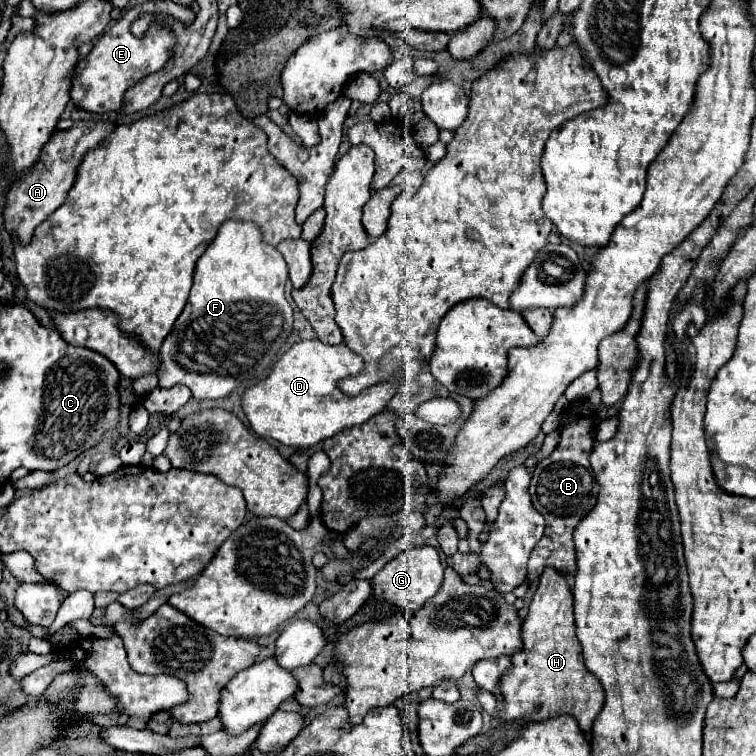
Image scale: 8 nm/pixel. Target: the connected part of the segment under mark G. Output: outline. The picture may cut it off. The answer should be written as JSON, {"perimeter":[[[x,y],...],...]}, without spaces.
{"perimeter":[[[431,545],[413,547],[409,551],[399,553],[395,559],[385,563],[385,567],[371,579],[375,597],[411,611],[421,609],[431,597],[435,597],[441,583],[443,583],[443,563],[439,551]]]}

